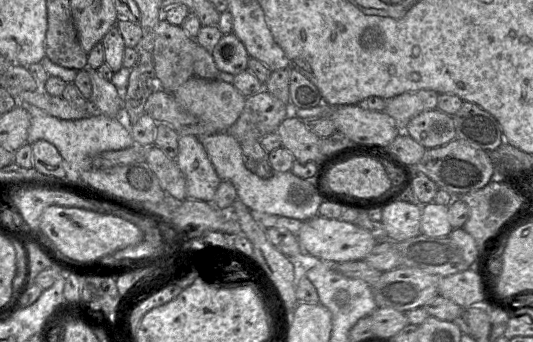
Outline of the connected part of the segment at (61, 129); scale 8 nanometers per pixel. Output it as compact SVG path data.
M24 106L30 115L27 144L33 144L38 140L45 140L53 144L65 161L67 177L72 176L80 180L83 172L92 169L92 161L96 155L105 151L126 149L135 144L129 126L122 118L93 113L78 120L62 120L49 115L38 107Z

